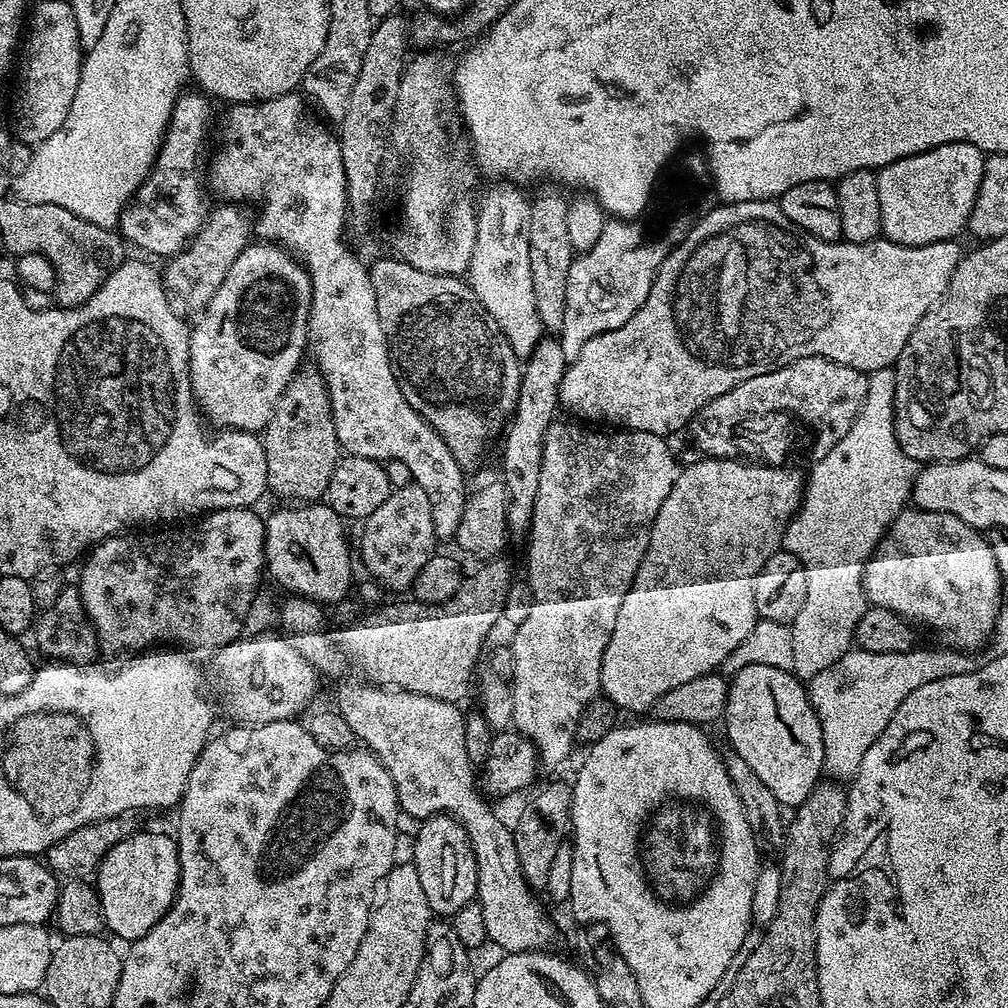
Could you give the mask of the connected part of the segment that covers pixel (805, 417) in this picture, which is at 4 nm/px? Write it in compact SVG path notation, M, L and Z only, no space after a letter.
M807 356L798 358L770 374L758 374L758 378L746 378L734 390L726 390L726 394L718 394L702 410L698 410L690 421L692 440L701 448L703 455L708 458L723 458L728 453L728 428L736 428L736 420L748 418L748 412L756 416L756 408L776 408L776 404L784 404L784 408L794 410L795 419L804 421L805 425L814 433L812 445L816 448L816 458L824 456L850 430L855 418L861 412L864 399L867 396L869 377L856 368L827 360L821 356Z

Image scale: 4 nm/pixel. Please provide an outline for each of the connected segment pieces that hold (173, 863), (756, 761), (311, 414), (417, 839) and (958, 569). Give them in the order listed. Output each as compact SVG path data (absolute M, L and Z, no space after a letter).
M133 831L118 846L114 846L102 858L100 867L94 873L94 887L100 896L104 911L104 926L110 933L121 936L127 942L141 940L160 919L168 913L180 887L180 854L178 844L164 832Z
M748 665L731 677L728 686L728 705L722 717L728 727L731 751L746 758L746 766L774 790L781 806L798 806L821 783L820 771L825 771L824 735L815 708L812 707L810 692L791 671L775 669L774 666Z
M312 368L297 371L282 398L278 398L274 414L262 430L262 439L271 495L281 496L284 502L316 502L327 493L330 474L334 474L342 449L319 372Z
M437 814L429 816L414 832L412 863L422 878L422 890L433 913L451 917L459 908L466 908L476 900L476 855L466 830L455 816Z
M915 506L905 507L898 513L880 540L864 572L864 590L867 603L877 608L894 610L909 622L929 624L944 632L949 645L964 650L976 650L980 643L989 639L1000 614L1000 583L1002 577L998 562L994 562L992 548L983 531L971 528L962 518L945 512L927 512Z

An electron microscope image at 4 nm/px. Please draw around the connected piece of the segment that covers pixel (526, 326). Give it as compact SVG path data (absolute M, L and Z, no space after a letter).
M488 188L484 193L481 194L481 196L479 193L478 211L476 214L476 245L474 246L474 254L470 258L470 262L468 263L468 271L466 273L466 279L468 281L468 285L470 285L472 288L472 293L476 295L480 305L483 306L490 314L490 318L494 318L494 322L498 322L500 333L506 337L508 344L514 350L514 354L521 358L527 358L531 355L536 344L539 343L541 337L543 337L546 332L542 322L539 320L538 307L535 306L534 300L533 279L530 276L530 245L528 243L529 235L527 234L527 231L530 230L530 222L528 221L529 203L529 197L522 196L519 190L516 188Z

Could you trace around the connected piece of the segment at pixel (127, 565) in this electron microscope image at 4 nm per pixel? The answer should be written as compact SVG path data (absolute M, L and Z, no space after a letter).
M227 508L217 512L207 513L203 518L193 519L183 526L164 526L161 532L156 530L125 530L114 536L107 536L100 544L87 553L83 561L84 569L80 572L80 597L84 603L84 609L88 615L88 621L96 631L96 643L101 653L109 652L112 656L128 658L133 654L139 654L153 646L179 646L184 650L192 648L208 648L215 650L226 646L230 642L239 640L245 631L244 623L248 620L248 611L256 600L256 591L260 588L260 572L265 571L264 562L264 526L266 523L259 511L250 508Z

